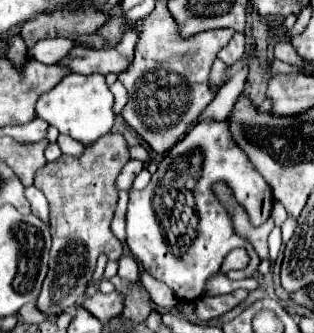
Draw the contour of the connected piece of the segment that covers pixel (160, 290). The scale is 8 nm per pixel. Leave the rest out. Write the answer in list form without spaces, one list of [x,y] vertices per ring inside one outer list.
[[[142,271],[140,275],[140,281],[142,285],[148,289],[152,301],[156,303],[156,307],[160,307],[162,311],[168,311],[168,309],[174,309],[176,305],[176,297],[172,295],[172,291],[158,279],[152,279],[152,275],[148,271]]]

